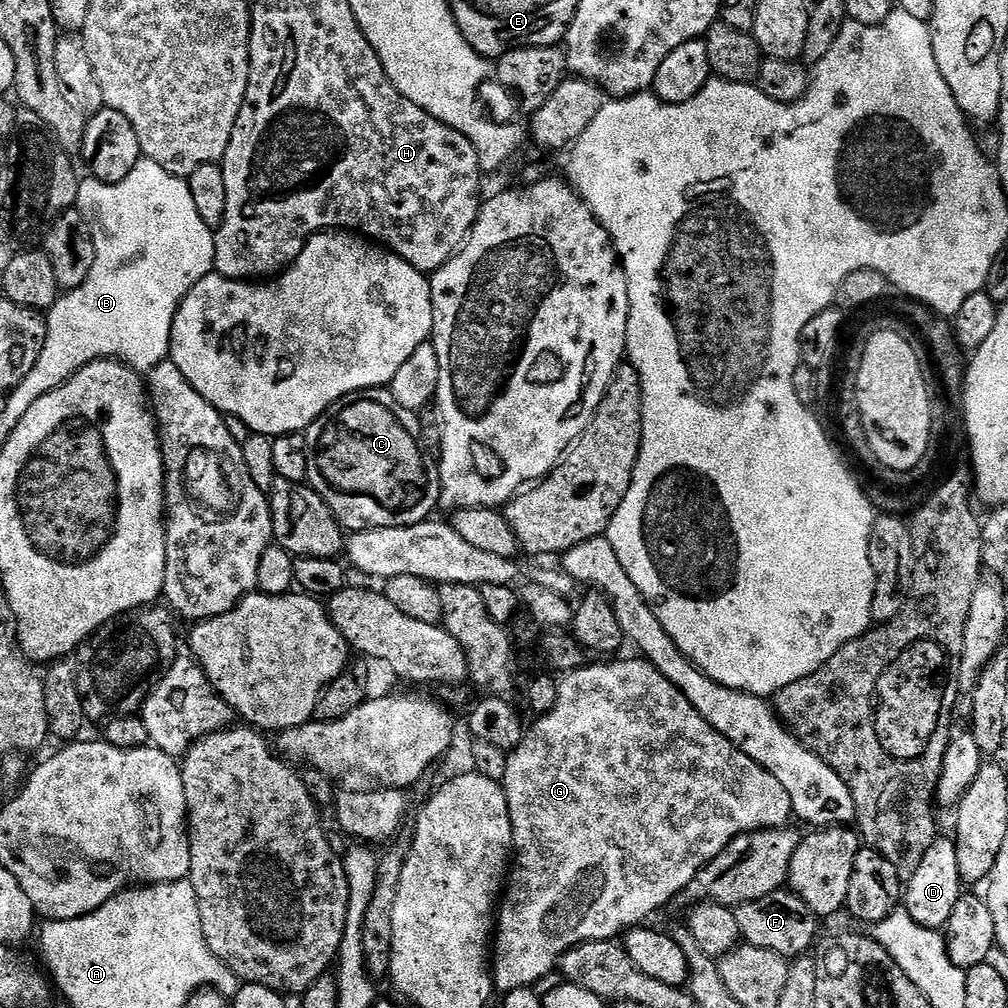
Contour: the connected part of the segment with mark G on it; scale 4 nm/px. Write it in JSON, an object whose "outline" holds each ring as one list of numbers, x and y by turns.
{"outline":[[635,658,636,660,620,660,613,659,611,662,596,662,600,664,589,663,583,668,576,668,567,673,559,681,560,693,558,694,558,702,554,706,554,710,543,713,539,717,540,720,536,725,529,727,524,733,522,742,513,752,507,753,508,761,506,762,506,774,503,778,504,793,506,794,506,802,510,810,510,822,512,823,512,846,514,849,514,863,510,868,510,875,506,880,506,895,501,899,498,905,498,923,494,929,494,955,491,957,492,979,494,988,497,993,503,994,510,990,518,990,529,986,539,985,539,980,544,980,553,971,557,971,560,959,564,957,565,952,572,948,577,948,579,944,586,942,594,942,595,940,615,941,617,938,623,937,624,933,643,925,659,908,664,908,668,903,675,901,680,893,684,891,686,886,690,886,690,882,703,870,708,863,714,858,718,858,718,854,722,854,722,850,726,850,726,846,730,846,730,842,734,838,738,838,743,832,758,832,765,828,783,828,793,819,792,799,790,794,786,794,786,789,782,787,782,782,778,782,778,778,774,778,774,774,770,774,770,770,766,770,762,766,758,766,758,762,754,762,754,758,750,758,740,749,735,748,728,739,722,734,718,734,718,730,714,730,714,726,710,726,710,722,706,722,706,718,702,718,702,714,698,714,698,710,694,710,694,706,690,706,690,702,681,694,665,676,662,675,653,664,648,663,643,658]]}

